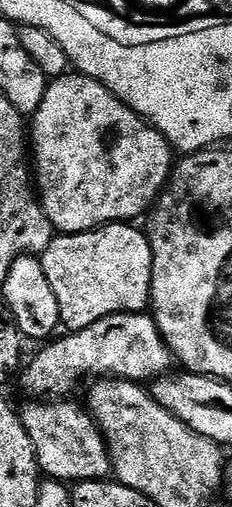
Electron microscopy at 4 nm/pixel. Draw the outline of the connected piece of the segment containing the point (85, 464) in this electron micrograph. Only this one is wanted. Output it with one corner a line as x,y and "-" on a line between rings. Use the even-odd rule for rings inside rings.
28,402
22,410
22,423
28,432
32,449
36,455
36,467
47,479
61,482
79,482
81,480
106,480
113,475
112,459
108,453
108,444
100,433
92,413
87,407
68,402

